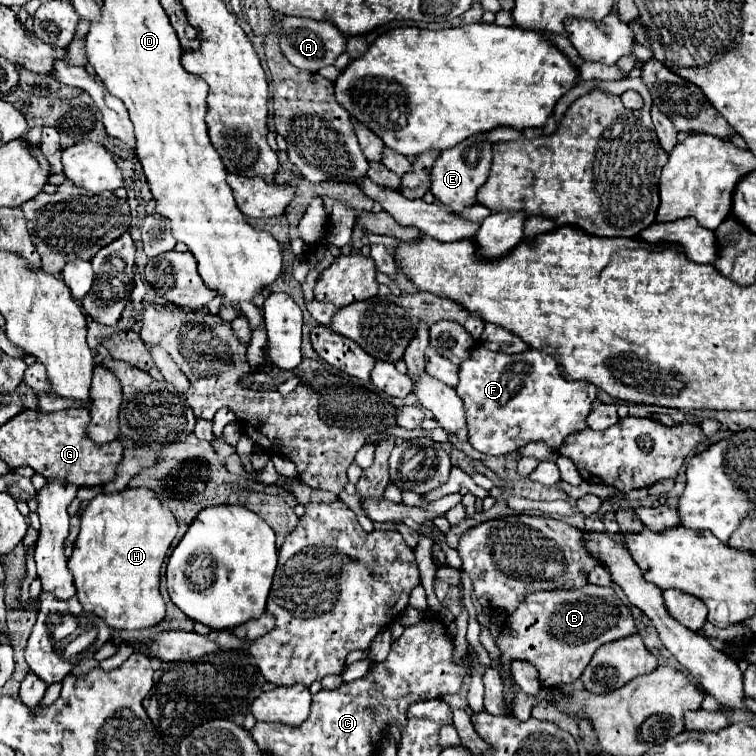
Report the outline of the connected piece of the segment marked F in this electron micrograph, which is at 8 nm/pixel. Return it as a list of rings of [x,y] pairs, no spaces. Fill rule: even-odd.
[[[476,345],[468,359],[460,363],[460,381],[456,387],[458,397],[464,401],[466,409],[466,427],[468,427],[468,443],[486,455],[504,455],[522,449],[526,443],[544,441],[548,447],[558,451],[562,441],[586,429],[586,417],[590,413],[592,401],[596,399],[596,387],[588,381],[566,381],[560,375],[558,361],[538,349],[528,349],[516,355],[502,355],[498,351],[490,351],[484,345]]]

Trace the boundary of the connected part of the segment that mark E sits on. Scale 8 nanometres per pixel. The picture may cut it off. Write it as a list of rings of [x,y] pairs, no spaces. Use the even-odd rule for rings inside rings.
[[[484,133],[468,137],[450,149],[444,149],[430,173],[430,193],[440,203],[448,205],[454,213],[462,213],[464,207],[478,203],[476,193],[488,179],[490,161],[492,161],[492,143],[486,141]]]

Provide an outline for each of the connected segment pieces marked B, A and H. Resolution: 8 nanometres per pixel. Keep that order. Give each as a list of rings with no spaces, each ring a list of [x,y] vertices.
[[[584,585],[580,589],[554,589],[526,595],[518,609],[508,615],[496,645],[500,649],[500,665],[508,679],[512,679],[510,663],[522,659],[536,665],[542,687],[556,689],[580,679],[598,647],[634,633],[636,625],[630,609],[618,599],[612,587]]]
[[[282,17],[282,53],[284,57],[306,71],[320,71],[322,67],[334,65],[336,57],[346,51],[346,37],[330,21],[310,21],[302,17]]]
[[[130,487],[122,493],[96,495],[82,513],[80,535],[68,559],[68,569],[74,577],[76,595],[82,607],[100,615],[114,631],[134,631],[158,625],[164,617],[164,599],[160,595],[160,567],[176,537],[178,521],[162,505],[158,495],[148,487]]]

